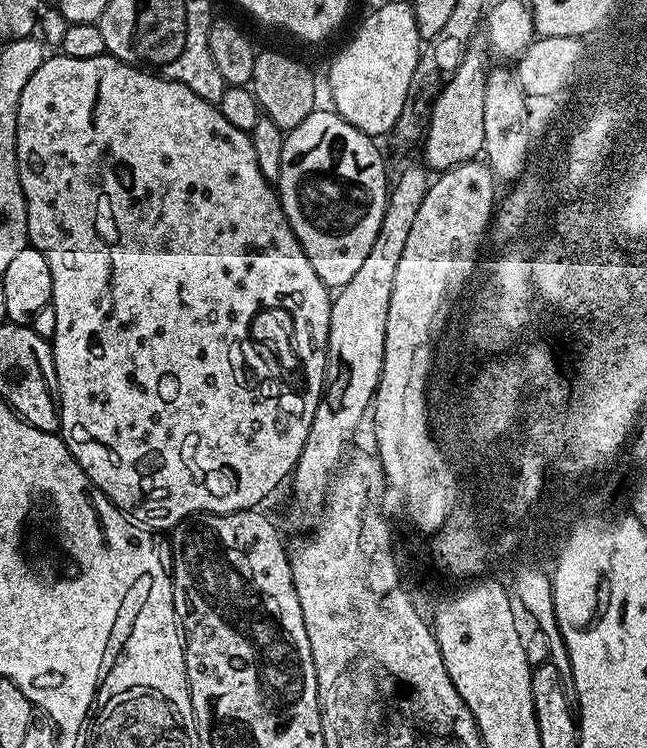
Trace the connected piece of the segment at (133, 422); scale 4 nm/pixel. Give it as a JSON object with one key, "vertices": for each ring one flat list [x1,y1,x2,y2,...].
{"vertices":[[63,54,49,55,42,62,34,76,26,83,22,90,21,102,18,104,18,126,17,126,17,173,20,176,22,194,25,195,26,218,28,219,28,244,36,248,46,258,50,266,50,278,52,279,52,302,50,312,56,315,56,329,50,335,52,345,52,357,56,367,58,378,58,390,60,391,60,430,59,436,64,439,64,445,74,454,74,458,82,466,82,470,110,498,121,512,127,514,138,524,143,524,149,530,165,528,171,530,182,520,190,516,206,512,247,512,260,506,260,503,279,486,287,481,296,468,298,458,302,454,302,446,306,446,306,438,310,434,310,422,314,422,314,410,320,401,320,393,324,391,324,380,312,380,312,388,304,392,304,396,288,396,284,388,276,388,276,384,268,384,264,380,264,372,260,372,260,360,252,356,252,348,244,344,244,328,248,328,248,316,260,308,260,304,284,304,284,308,292,308,296,316,300,316,300,332,304,336,320,336,320,373,326,374,326,362,328,361,328,335,330,334,330,310,332,309,333,297,330,290,314,274,314,266,310,266,310,258,302,250,298,238,292,227,288,225,288,219,280,205,280,198,277,189,258,170,258,158,254,158,254,146,252,137,247,132,238,130,238,126,230,126,226,118,222,118,219,107,208,104,194,90,182,86,173,80,164,80,161,76,153,76,145,72,143,68,135,68,121,60,116,60,110,55,95,56,94,58,70,58]]}

